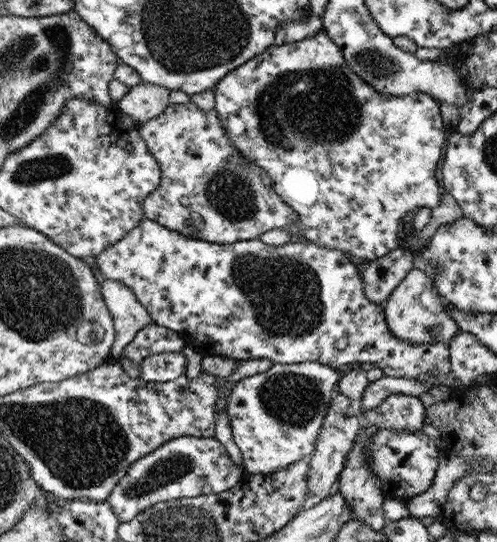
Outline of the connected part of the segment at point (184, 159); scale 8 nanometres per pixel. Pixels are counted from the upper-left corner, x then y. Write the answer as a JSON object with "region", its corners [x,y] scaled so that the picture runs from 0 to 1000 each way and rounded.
{"region":[[[384,186],[342,192],[324,214],[284,231],[284,247],[326,310],[326,330],[316,352],[294,363],[286,382],[296,404],[382,439],[471,450],[517,441],[543,423],[573,423],[579,415],[598,411],[604,402],[602,395],[561,363],[537,317],[491,292],[469,268],[433,201],[404,201]]]}

